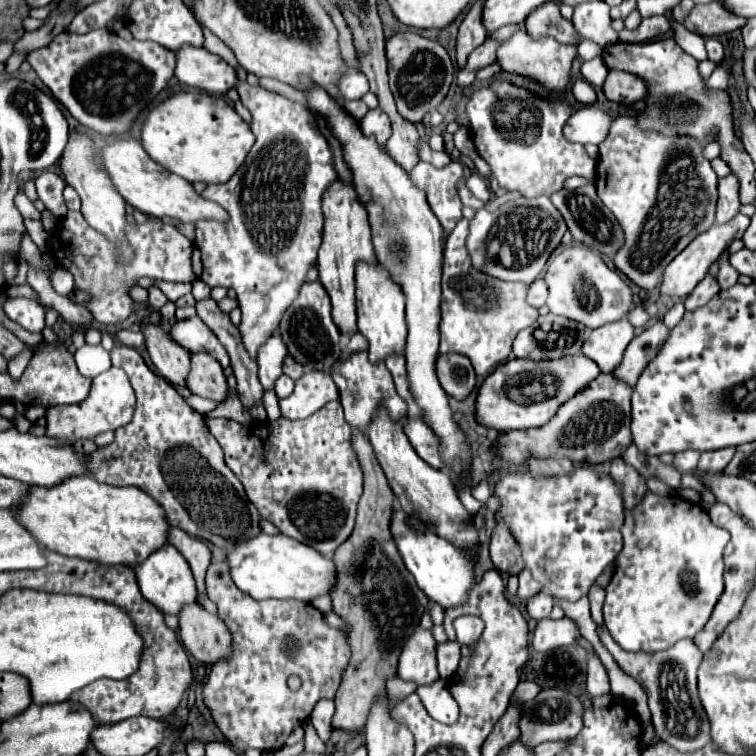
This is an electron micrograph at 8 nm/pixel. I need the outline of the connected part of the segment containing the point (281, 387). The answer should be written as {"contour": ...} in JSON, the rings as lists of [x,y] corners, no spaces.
{"contour":[[[282,374],[282,376],[276,380],[274,392],[278,394],[278,398],[284,398],[284,396],[288,396],[292,390],[294,390],[294,382],[292,382],[286,374]]]}

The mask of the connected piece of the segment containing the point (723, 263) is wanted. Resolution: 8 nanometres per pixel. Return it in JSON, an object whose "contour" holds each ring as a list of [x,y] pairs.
{"contour":[[[724,250],[724,254],[718,258],[718,264],[720,264],[720,268],[718,268],[718,280],[720,280],[720,288],[722,288],[722,290],[734,286],[736,280],[738,280],[738,276],[740,276],[740,274],[730,266],[728,256],[730,256],[730,252]]]}

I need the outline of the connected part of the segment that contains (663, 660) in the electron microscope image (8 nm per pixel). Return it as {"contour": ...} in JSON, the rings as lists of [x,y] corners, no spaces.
{"contour":[[[598,626],[596,632],[600,638],[600,644],[612,654],[618,666],[646,690],[656,736],[660,736],[666,744],[682,752],[700,750],[702,746],[706,746],[710,742],[710,722],[706,718],[706,710],[700,702],[698,688],[696,688],[696,670],[702,662],[702,652],[698,650],[698,646],[694,646],[694,640],[684,638],[668,650],[646,654],[642,650],[640,652],[622,650],[610,638],[610,632],[606,630],[606,626]]]}

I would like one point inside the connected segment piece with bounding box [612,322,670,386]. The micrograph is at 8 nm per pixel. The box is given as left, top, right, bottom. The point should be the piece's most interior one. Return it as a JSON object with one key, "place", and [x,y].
{"place":[646,344]}

